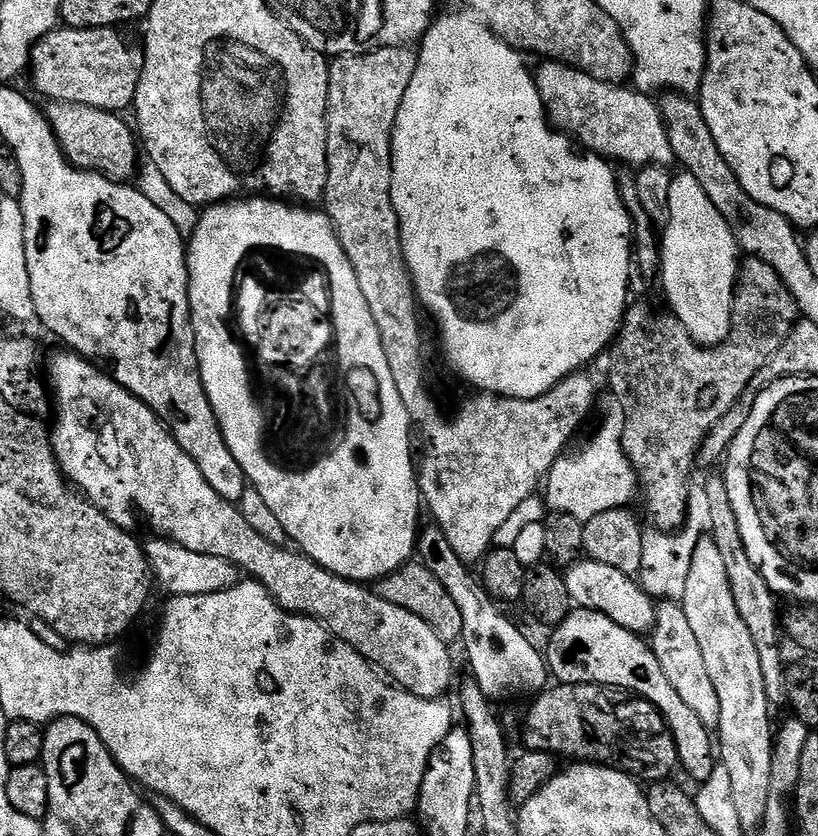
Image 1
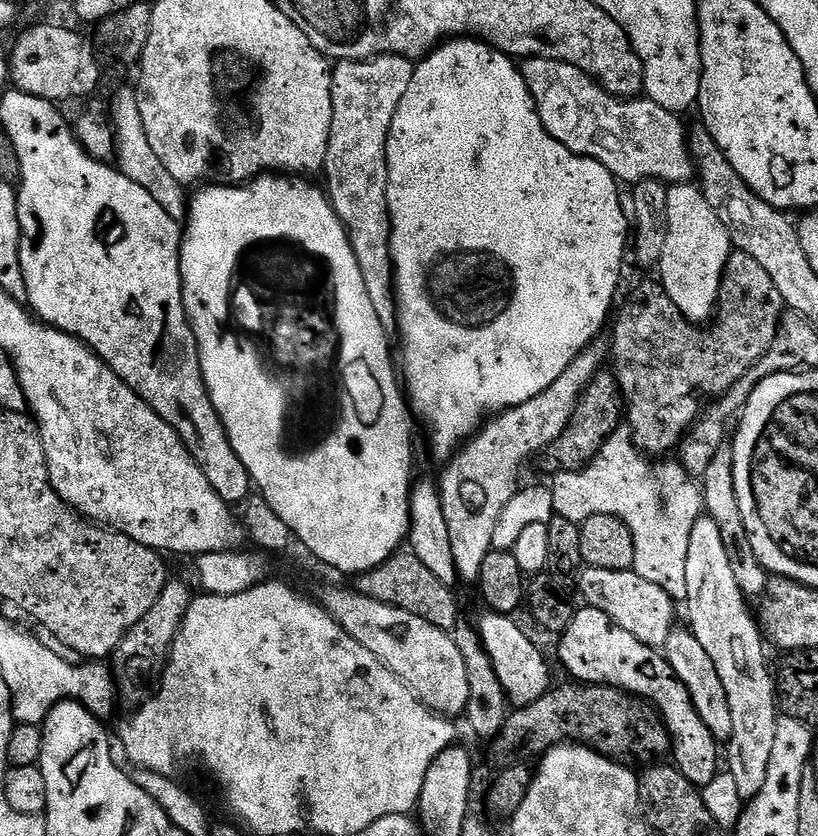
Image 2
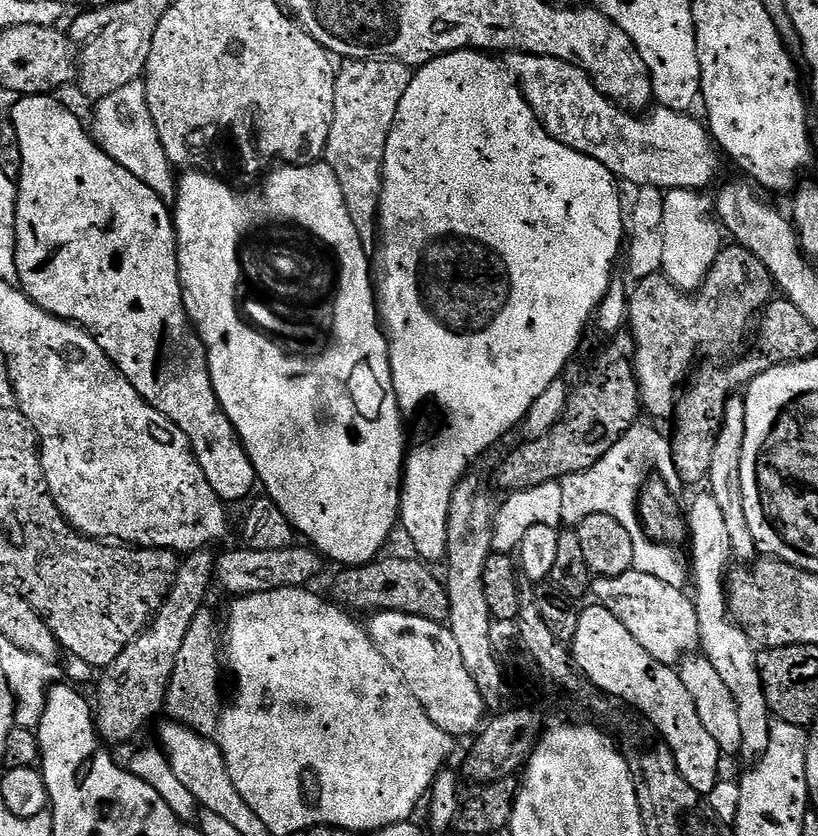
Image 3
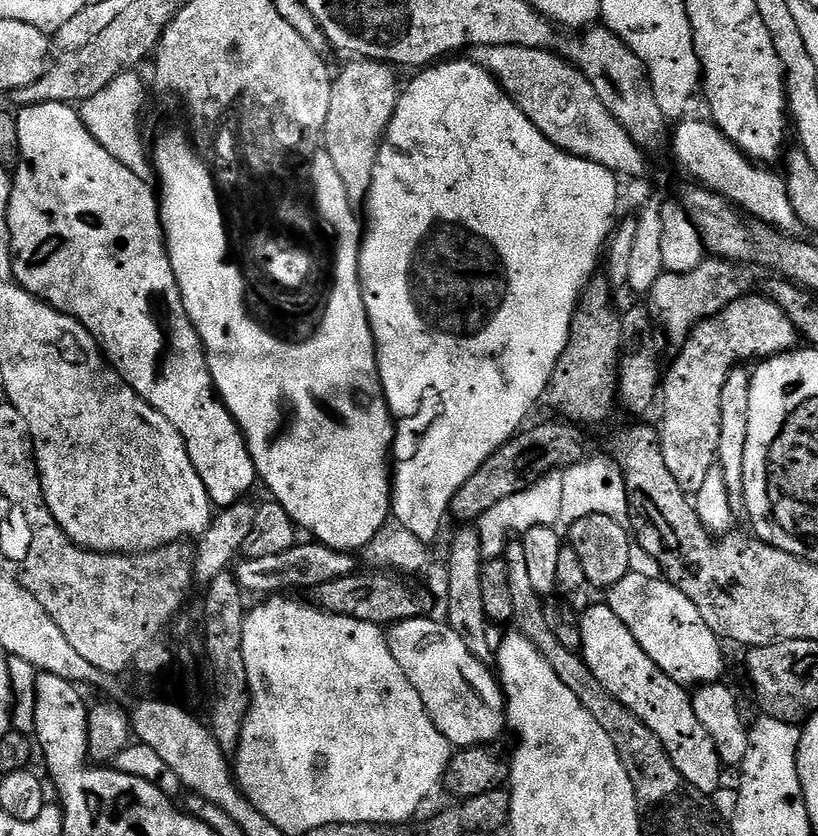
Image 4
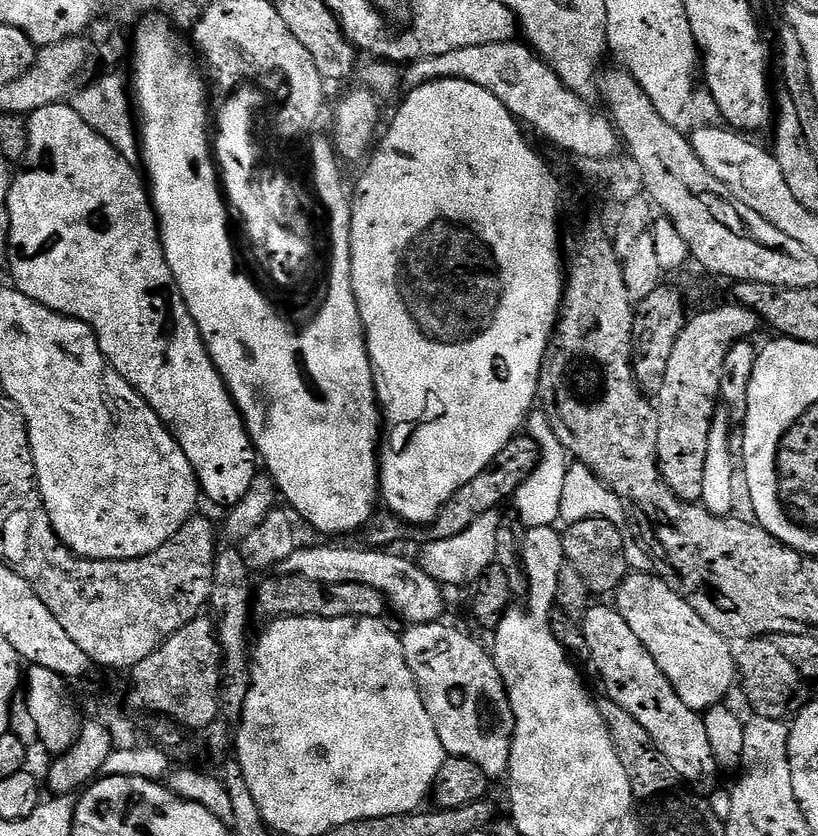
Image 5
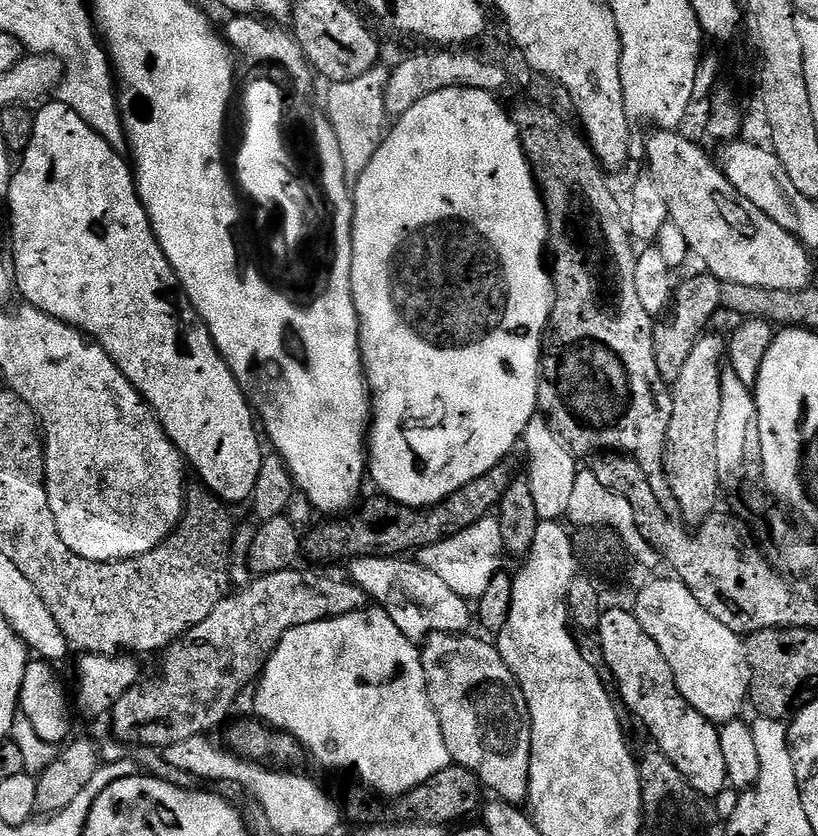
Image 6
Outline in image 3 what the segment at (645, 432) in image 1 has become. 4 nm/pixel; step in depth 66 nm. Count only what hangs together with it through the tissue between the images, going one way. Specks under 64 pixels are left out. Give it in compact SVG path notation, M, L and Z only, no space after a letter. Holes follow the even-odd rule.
M739 246L721 247L714 266L710 266L704 285L695 294L689 294L676 288L668 281L667 276L657 274L639 281L636 289L631 289L628 301L627 327L632 333L632 341L636 347L636 355L632 357L632 365L636 367L636 381L640 391L640 407L656 420L664 420L673 415L676 402L682 395L682 389L689 379L688 371L692 368L696 356L728 356L736 352L744 344L752 323L774 298L774 285L770 270L750 254L750 250Z

